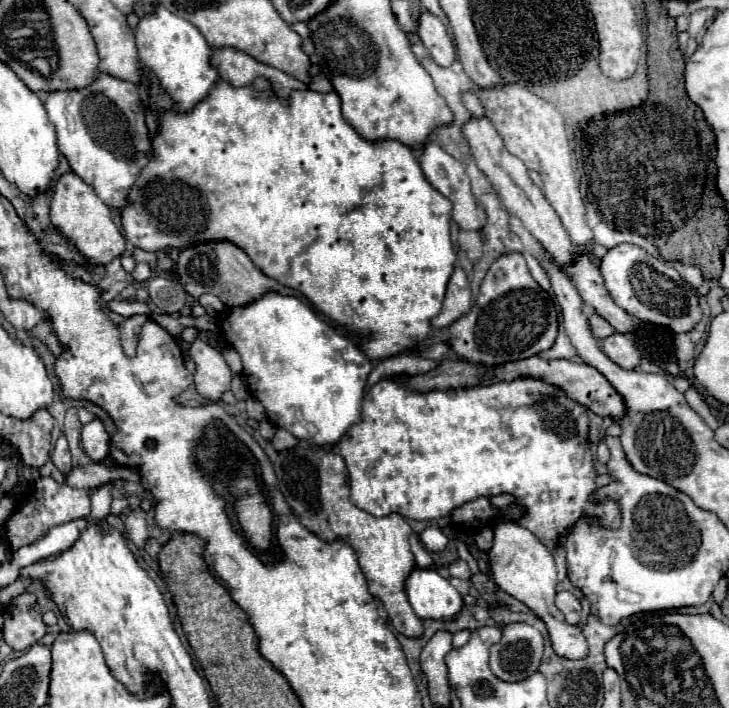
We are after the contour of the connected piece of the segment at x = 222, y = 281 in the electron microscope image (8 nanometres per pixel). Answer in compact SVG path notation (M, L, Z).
M212 241L212 243L196 243L194 247L182 249L180 257L178 257L178 275L180 275L180 283L184 287L186 293L190 293L192 297L200 297L204 293L212 293L216 295L224 305L228 307L238 307L238 305L248 305L250 301L258 299L260 295L264 295L270 289L276 289L280 293L286 295L294 295L300 297L302 301L306 301L302 295L298 295L294 289L288 289L284 285L280 285L278 281L266 277L252 261L250 257L236 247L230 241Z

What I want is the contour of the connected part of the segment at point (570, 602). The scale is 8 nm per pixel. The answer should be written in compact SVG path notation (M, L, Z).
M568 591L558 593L556 595L556 607L564 613L564 617L570 625L580 623L580 601L572 593L568 593Z

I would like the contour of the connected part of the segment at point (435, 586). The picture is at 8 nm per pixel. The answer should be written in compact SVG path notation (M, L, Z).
M416 565L408 573L404 587L408 601L420 619L448 621L462 609L460 593L436 569L422 569Z

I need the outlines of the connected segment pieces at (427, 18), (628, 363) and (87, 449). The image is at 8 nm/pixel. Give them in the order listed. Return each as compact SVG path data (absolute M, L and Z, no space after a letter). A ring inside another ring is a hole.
M424 11L418 19L418 35L428 51L428 55L442 67L454 63L454 43L446 33L446 25L432 13Z
M614 333L608 339L602 341L602 351L620 367L624 369L634 369L640 363L640 353L634 347L634 343L622 335L622 333Z
M94 419L82 427L82 443L80 447L92 461L104 461L108 457L108 433L104 425Z

